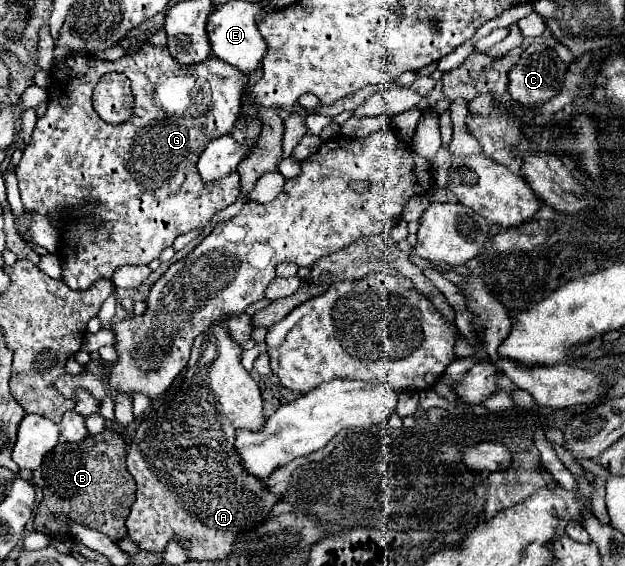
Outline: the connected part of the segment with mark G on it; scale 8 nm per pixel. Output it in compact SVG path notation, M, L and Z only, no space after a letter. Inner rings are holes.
M143 43L139 47L137 53L131 53L131 55L125 55L117 61L103 61L103 59L97 59L97 57L91 57L91 55L85 55L85 53L75 53L75 55L67 55L63 57L51 71L49 75L51 83L47 87L47 93L49 93L49 103L47 103L47 113L43 117L37 119L37 125L35 125L35 131L33 131L33 139L31 143L27 145L27 149L23 151L23 157L21 157L21 163L17 167L17 181L19 181L19 193L21 193L21 201L23 201L23 207L31 213L57 213L61 217L61 227L59 227L59 247L57 247L57 255L61 259L61 269L63 269L63 283L69 285L71 289L75 291L83 291L87 289L89 285L93 285L97 279L109 279L113 275L115 269L123 267L123 265L149 265L153 259L157 259L161 255L163 249L171 247L175 237L195 229L195 227L205 227L211 223L211 217L215 213L219 213L221 209L225 209L227 205L235 203L237 197L239 197L239 175L233 171L217 181L211 181L211 183L205 183L197 171L197 161L203 153L203 149L207 147L209 141L221 137L221 135L227 135L231 131L231 127L235 125L235 121L239 119L239 113L241 113L241 95L243 95L243 89L249 85L249 77L245 73L239 73L235 67L219 61L217 57L209 57L207 61L201 61L201 63L195 63L195 65L181 65L177 63L169 49L163 47L163 45L153 45L153 43ZM111 71L117 71L117 73L123 73L129 77L131 81L131 87L133 87L133 97L135 97L135 103L133 103L133 115L125 121L125 123L119 123L119 125L109 125L105 123L93 109L91 105L91 85L97 85L99 79L105 75L105 73L111 73ZM85 217L99 217L99 221L105 221L109 223L111 227L111 239L105 243L105 247L95 247L89 243L87 239L87 231L85 231L85 225L89 223L89 219Z

